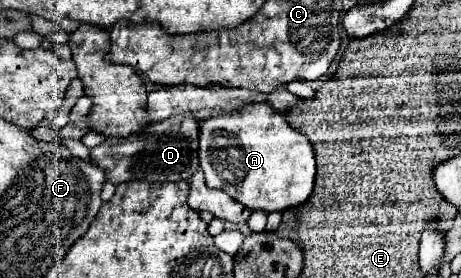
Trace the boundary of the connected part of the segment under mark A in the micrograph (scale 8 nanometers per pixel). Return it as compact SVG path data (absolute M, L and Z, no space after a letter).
M252 103L244 105L238 111L214 115L200 121L200 169L204 171L206 185L214 189L226 191L232 199L240 201L248 209L262 209L270 211L284 211L288 207L302 205L304 199L310 197L316 163L314 163L314 149L308 143L306 135L294 129L280 111L274 113L272 105L266 103Z

